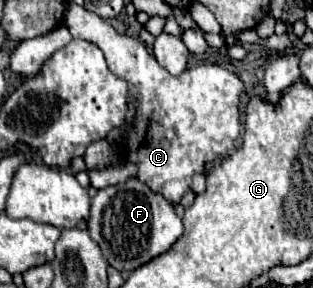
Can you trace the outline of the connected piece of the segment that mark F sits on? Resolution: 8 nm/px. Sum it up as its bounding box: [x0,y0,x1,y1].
[88,178,182,272]

